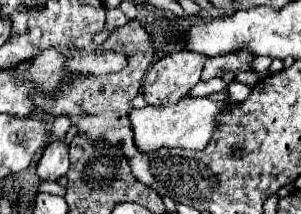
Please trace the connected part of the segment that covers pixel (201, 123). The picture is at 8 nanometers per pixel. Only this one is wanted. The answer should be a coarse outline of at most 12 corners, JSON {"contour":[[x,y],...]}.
{"contour":[[188,96],[132,108],[142,154],[162,146],[202,150],[224,102]]}

